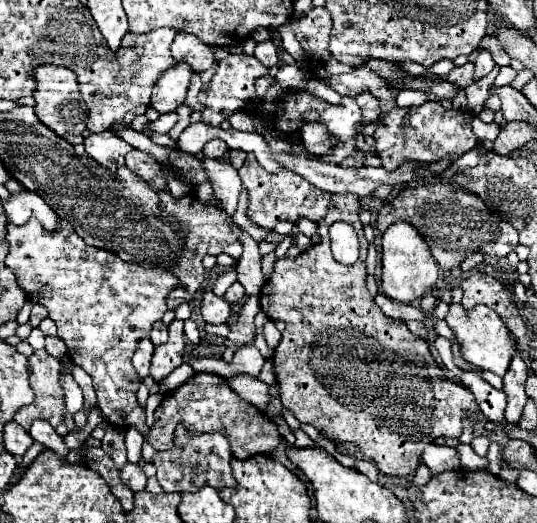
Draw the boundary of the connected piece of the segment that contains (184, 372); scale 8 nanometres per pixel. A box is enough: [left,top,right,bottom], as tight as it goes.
[159,363,193,393]

